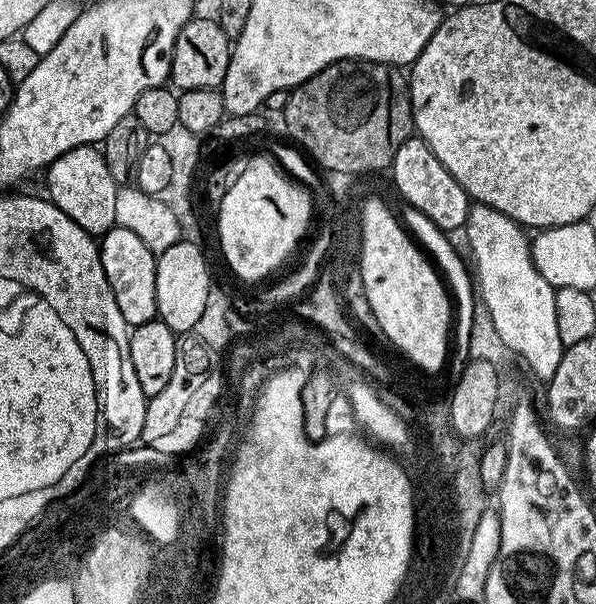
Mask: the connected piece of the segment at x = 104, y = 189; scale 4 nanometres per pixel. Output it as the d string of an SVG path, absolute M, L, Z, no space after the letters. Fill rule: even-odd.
M97 146L77 147L64 153L56 162L50 164L45 175L46 183L50 186L50 202L72 221L76 221L80 229L95 237L101 237L115 226L116 193L119 185L109 173L103 152Z

